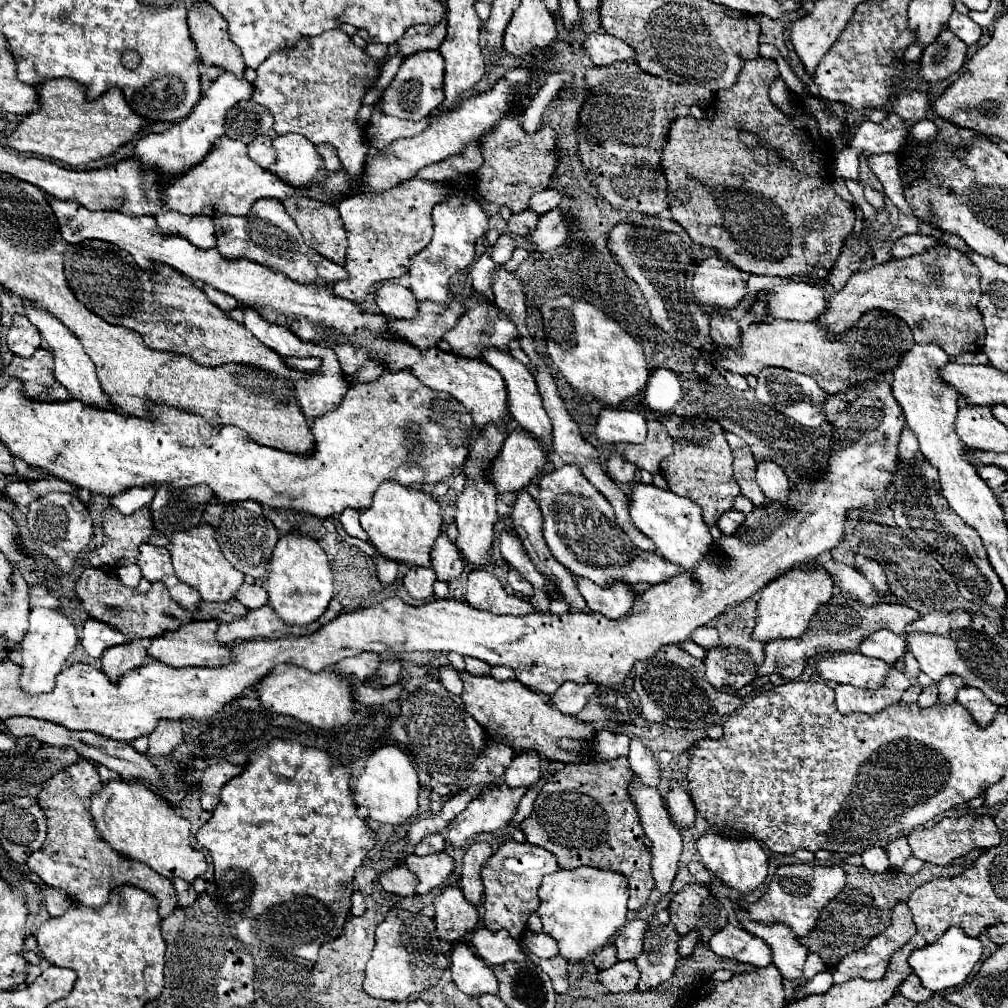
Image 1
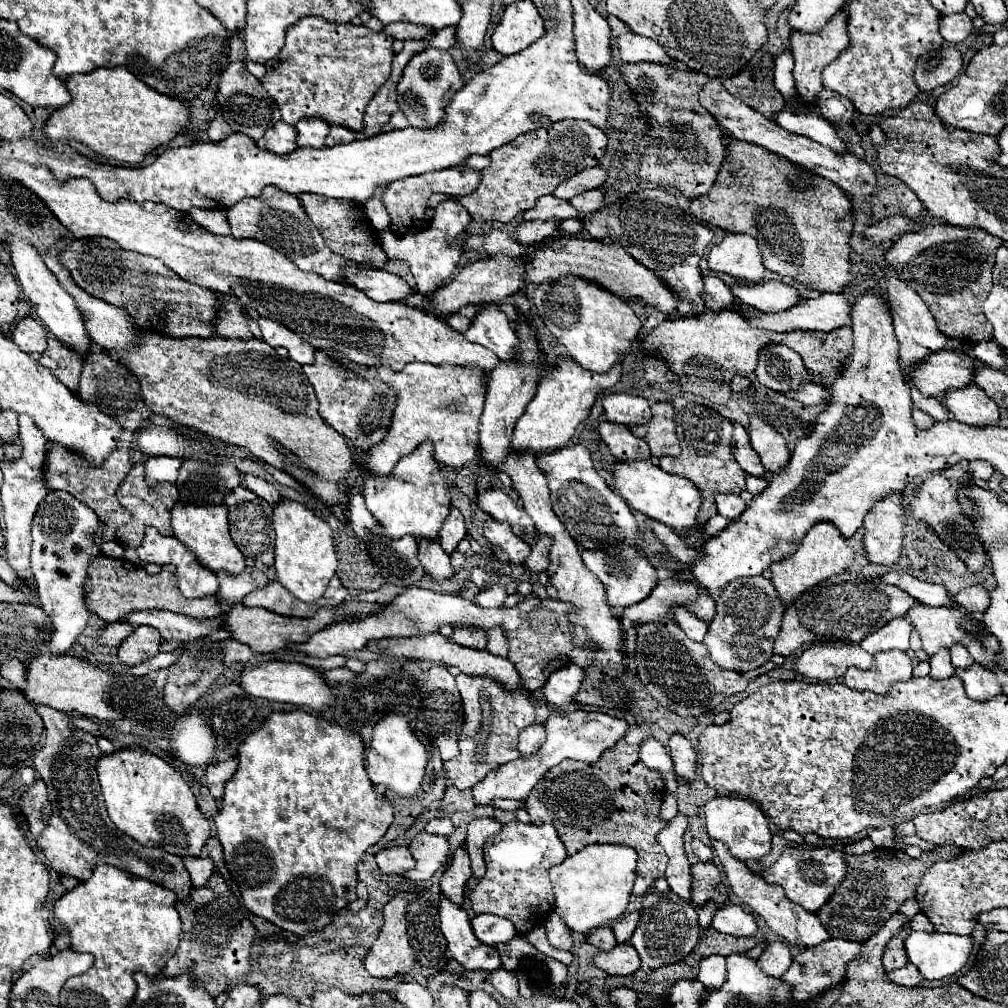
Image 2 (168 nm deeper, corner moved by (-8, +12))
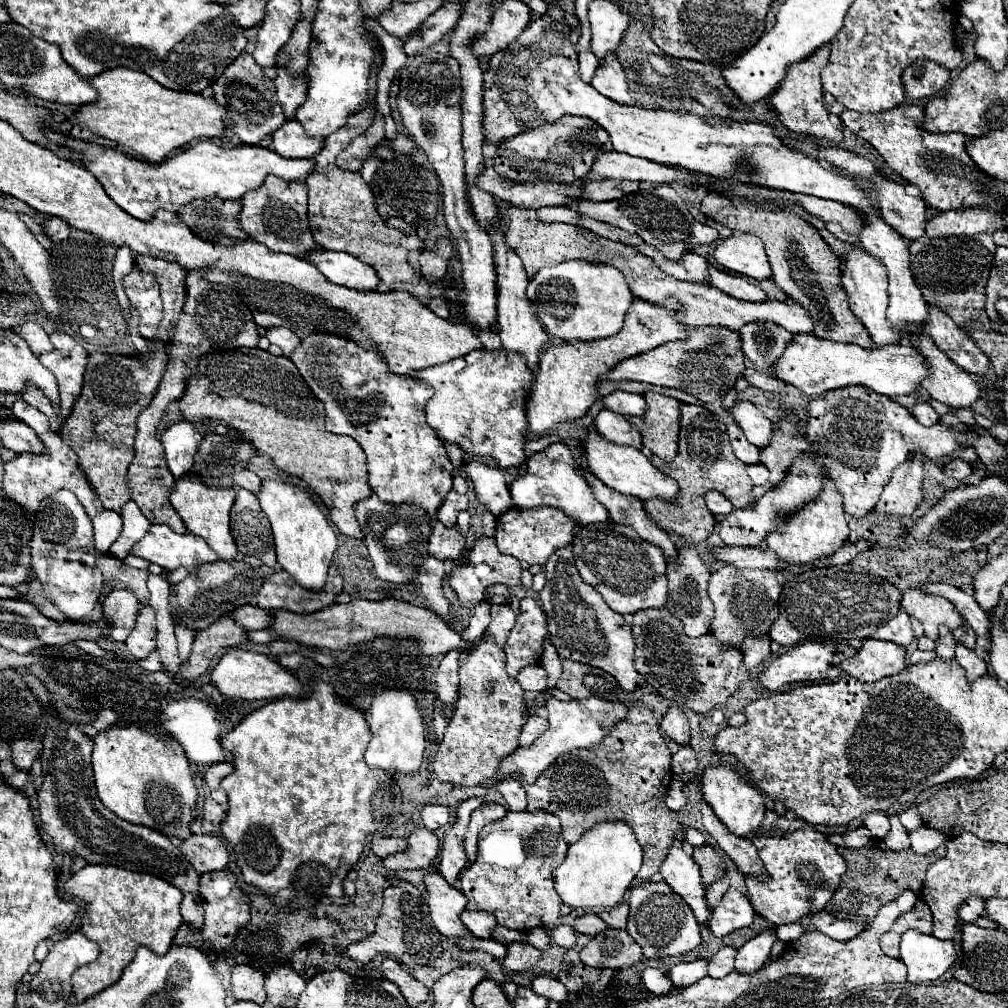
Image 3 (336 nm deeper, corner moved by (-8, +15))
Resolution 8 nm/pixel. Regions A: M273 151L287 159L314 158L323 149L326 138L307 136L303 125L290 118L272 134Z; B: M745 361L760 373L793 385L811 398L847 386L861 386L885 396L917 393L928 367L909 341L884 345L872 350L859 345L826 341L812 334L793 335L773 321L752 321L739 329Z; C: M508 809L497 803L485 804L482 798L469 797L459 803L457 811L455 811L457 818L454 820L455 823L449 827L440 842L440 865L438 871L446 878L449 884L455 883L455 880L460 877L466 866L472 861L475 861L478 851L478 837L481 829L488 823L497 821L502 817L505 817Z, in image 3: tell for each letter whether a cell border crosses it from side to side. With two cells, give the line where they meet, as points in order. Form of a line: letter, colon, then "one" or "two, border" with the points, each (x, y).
A: one
B: two, border (793, 335), (772, 365), (772, 375)
C: two, border (484, 804), (481, 804), (470, 814), (464, 833), (465, 856), (469, 862)

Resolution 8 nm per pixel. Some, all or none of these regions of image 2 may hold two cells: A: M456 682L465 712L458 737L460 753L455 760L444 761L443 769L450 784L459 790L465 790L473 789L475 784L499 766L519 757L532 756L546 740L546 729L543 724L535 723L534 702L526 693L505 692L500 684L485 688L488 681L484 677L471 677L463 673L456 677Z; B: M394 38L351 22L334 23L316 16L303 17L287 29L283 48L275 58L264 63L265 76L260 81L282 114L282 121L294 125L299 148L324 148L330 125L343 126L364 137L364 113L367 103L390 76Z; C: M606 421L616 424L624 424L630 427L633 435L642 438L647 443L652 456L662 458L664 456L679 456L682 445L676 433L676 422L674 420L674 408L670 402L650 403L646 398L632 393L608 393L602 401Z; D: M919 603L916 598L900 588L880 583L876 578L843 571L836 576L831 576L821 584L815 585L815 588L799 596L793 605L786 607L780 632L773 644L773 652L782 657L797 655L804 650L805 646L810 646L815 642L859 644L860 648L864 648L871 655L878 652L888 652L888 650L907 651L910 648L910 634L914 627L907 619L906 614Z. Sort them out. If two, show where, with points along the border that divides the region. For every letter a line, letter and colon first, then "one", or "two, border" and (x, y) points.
A: two, border (534, 723), (528, 725), (517, 737), (517, 749), (520, 756)
B: two, border (294, 125), (303, 117), (320, 118), (329, 125)
C: two, border (651, 404), (649, 406), (651, 411), (650, 419), (646, 423), (630, 427)
D: two, border (905, 617), (892, 618), (869, 633), (858, 643)

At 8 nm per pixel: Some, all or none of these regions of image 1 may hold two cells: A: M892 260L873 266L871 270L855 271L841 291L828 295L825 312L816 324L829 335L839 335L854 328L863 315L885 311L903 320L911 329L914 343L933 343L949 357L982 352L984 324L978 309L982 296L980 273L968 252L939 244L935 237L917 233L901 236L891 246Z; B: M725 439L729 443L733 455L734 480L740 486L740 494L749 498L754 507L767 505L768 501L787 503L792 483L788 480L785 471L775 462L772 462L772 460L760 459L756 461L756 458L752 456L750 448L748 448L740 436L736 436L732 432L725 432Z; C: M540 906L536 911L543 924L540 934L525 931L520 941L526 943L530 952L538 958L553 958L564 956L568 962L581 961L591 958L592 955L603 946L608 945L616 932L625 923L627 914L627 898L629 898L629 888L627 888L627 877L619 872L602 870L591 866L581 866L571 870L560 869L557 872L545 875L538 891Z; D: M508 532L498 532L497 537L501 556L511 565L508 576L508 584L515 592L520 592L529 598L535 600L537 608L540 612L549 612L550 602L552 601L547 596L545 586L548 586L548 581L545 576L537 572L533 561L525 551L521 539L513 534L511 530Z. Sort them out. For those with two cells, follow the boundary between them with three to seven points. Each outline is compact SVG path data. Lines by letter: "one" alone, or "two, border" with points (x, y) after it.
A: two, border (938, 243), (919, 253), (893, 258)
B: two, border (757, 461), (755, 464), (756, 484), (768, 500)
C: two, border (542, 932), (549, 935), (555, 941), (560, 954)
D: two, border (512, 567), (532, 585), (533, 595)

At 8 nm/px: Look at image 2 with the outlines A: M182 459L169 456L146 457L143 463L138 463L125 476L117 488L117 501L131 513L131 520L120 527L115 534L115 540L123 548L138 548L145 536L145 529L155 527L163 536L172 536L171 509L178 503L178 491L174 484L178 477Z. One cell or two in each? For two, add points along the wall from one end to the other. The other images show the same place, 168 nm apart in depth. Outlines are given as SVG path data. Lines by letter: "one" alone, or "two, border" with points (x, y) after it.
A: two, border (143, 462), (143, 478), (149, 486), (162, 482), (173, 483)

